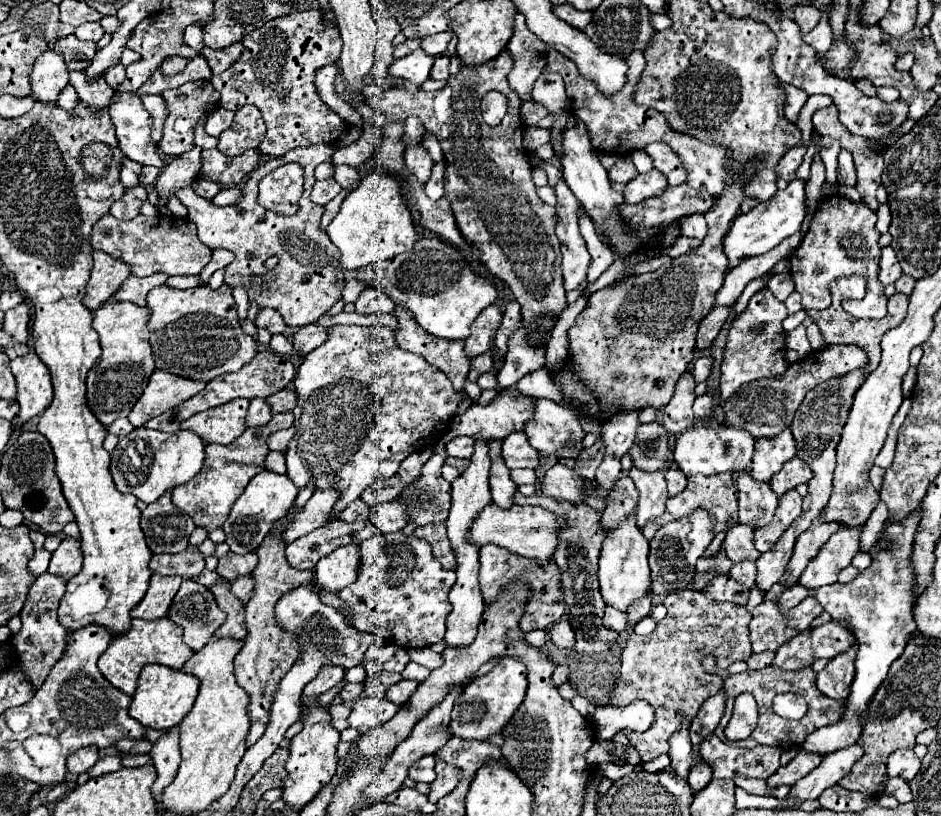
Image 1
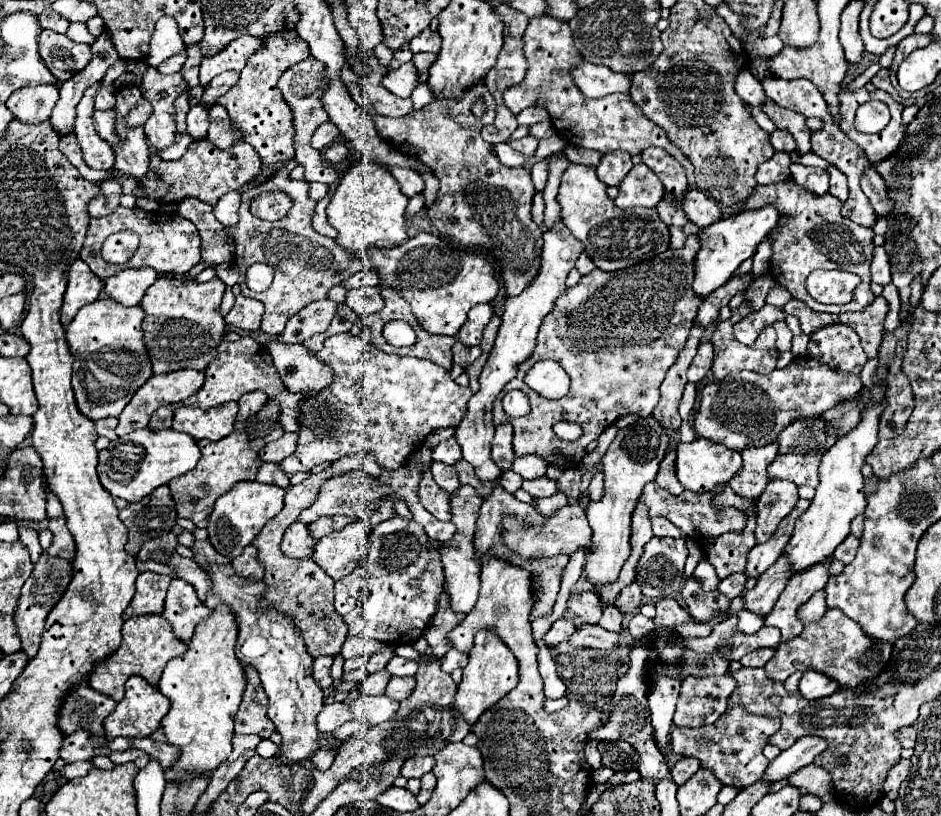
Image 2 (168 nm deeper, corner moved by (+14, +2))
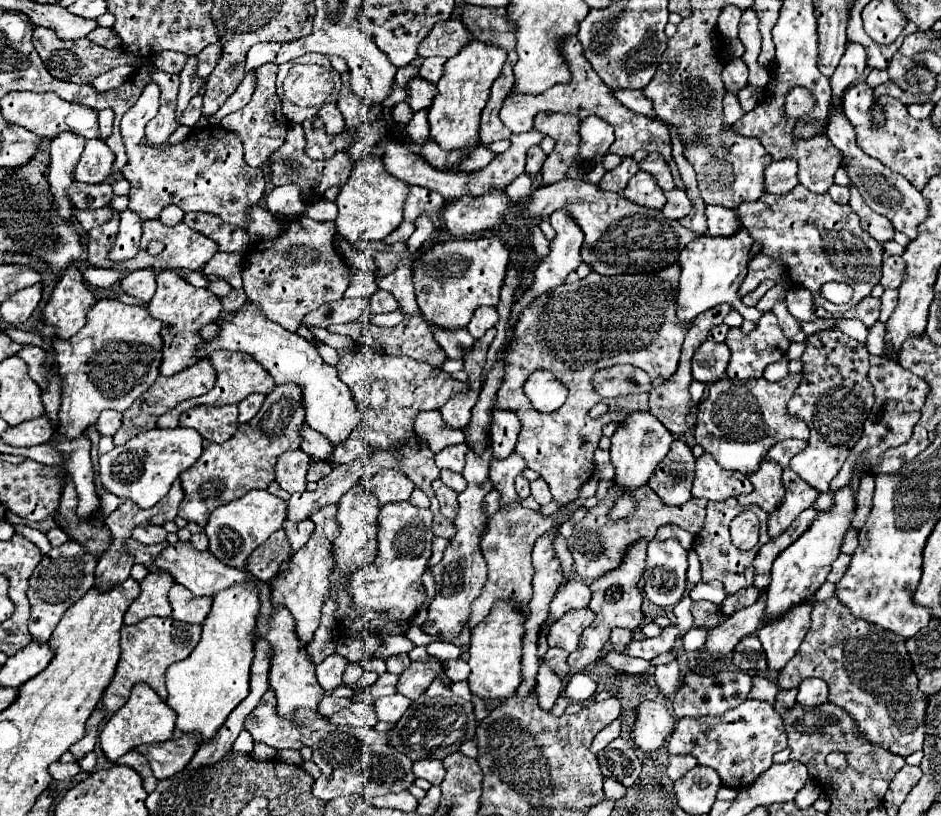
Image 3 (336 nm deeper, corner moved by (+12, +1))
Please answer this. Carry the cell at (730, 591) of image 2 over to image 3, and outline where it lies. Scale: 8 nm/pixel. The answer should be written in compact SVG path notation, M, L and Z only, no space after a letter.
M751 588L751 590L741 590L739 594L733 594L733 596L727 596L727 600L723 602L721 606L721 612L725 616L731 616L733 612L741 610L741 608L747 608L751 604L755 604L759 598L759 590L757 588Z

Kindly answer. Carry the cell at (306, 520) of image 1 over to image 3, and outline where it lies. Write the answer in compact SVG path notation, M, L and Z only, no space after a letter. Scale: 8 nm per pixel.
M379 470L373 478L361 480L365 482L375 496L379 498L381 504L387 502L401 502L401 500L409 500L411 492L413 492L413 482L401 472L401 470Z

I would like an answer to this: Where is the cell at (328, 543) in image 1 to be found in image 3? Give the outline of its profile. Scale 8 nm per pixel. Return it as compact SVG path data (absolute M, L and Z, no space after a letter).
M307 518L307 520L301 520L301 522L291 522L287 520L283 524L283 530L287 532L287 538L291 540L291 546L293 550L299 550L307 544L307 540L311 538L311 532L313 532L313 522Z

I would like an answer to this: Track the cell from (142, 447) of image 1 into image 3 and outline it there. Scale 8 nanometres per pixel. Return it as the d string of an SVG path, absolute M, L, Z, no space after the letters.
M153 428L149 432L143 432L135 438L131 438L123 446L115 446L109 454L99 456L101 466L101 482L103 488L111 494L133 500L139 504L139 508L151 508L155 506L171 488L171 484L179 478L179 474L187 468L191 468L203 452L203 436L193 428Z

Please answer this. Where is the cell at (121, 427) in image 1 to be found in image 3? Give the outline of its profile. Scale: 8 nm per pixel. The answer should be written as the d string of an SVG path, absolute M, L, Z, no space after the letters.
M103 410L99 414L99 420L97 420L97 428L99 432L105 436L113 436L121 426L121 412L115 412L115 410Z

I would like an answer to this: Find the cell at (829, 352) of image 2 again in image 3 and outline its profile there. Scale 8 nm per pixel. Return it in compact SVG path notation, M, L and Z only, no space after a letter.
M825 330L807 336L807 348L803 352L801 362L803 362L803 382L797 386L793 398L787 402L787 414L801 418L805 424L813 424L813 442L809 440L809 446L791 460L791 468L805 482L815 486L819 492L827 492L829 482L837 476L851 448L861 438L863 422L867 420L867 414L873 408L873 386L867 380L869 352L861 342L845 336L841 330Z

